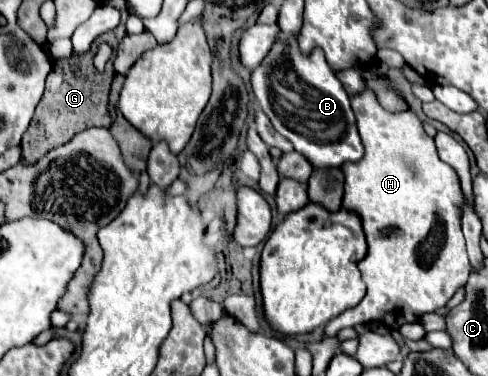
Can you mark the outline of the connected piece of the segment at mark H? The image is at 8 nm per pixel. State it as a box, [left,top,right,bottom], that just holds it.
[324,91,470,337]

